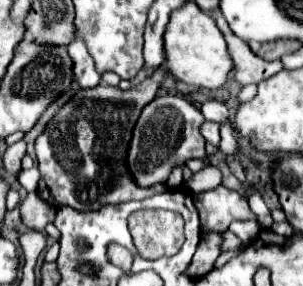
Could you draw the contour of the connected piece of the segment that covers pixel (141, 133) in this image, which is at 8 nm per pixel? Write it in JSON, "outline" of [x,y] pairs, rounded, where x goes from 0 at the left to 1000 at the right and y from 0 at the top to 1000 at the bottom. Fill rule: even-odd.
{"outline":[[[531,336],[498,350],[446,448],[419,524],[419,587],[465,657],[545,643],[578,580],[604,580],[617,559],[657,545],[657,441],[677,427],[670,399],[604,336]]]}

